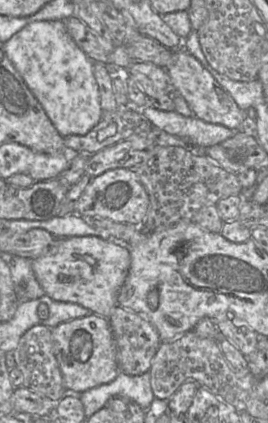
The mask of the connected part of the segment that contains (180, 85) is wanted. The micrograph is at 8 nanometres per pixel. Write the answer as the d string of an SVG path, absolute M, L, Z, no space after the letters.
M183 48L173 51L172 63L165 69L168 72L173 91L185 99L193 115L205 122L241 131L240 127L246 118L245 111L238 107L231 95L194 56Z

